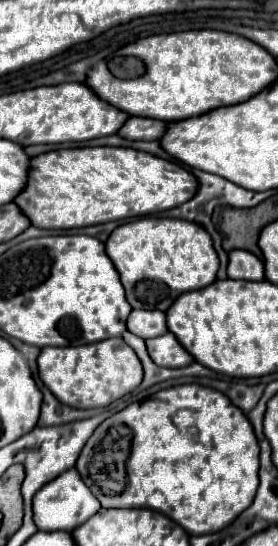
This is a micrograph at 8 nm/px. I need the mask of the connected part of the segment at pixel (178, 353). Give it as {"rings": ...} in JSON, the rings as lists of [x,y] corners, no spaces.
{"rings":[[[166,332],[158,338],[146,340],[146,348],[148,348],[150,358],[158,366],[180,368],[180,366],[188,366],[190,362],[194,362],[194,358],[182,348],[182,344],[178,344],[178,340],[172,332]]]}

